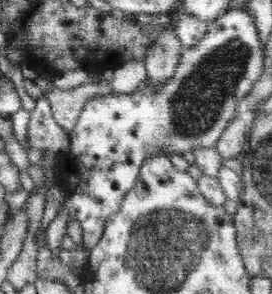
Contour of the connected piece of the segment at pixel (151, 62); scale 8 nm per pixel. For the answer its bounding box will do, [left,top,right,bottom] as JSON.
[143,26,183,87]

